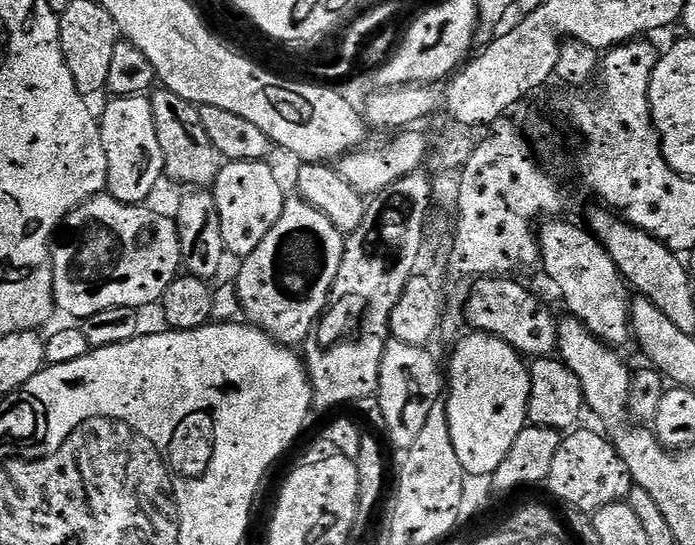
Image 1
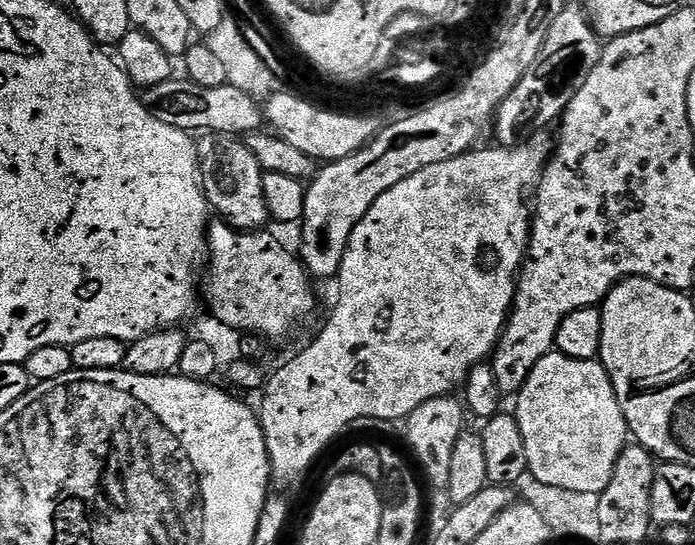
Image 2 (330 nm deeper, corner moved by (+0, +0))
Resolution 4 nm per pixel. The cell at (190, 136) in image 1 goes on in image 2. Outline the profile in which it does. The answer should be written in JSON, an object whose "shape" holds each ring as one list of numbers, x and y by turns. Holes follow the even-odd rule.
{"shape":[[204,134,196,140,196,149,198,150,198,179,201,188,204,189,204,196,208,200,209,209,216,212,217,217,222,218,223,223,230,225,242,232,254,232,265,227,264,223,269,223,268,207,262,190,263,170,258,166,258,158,250,154,247,143,239,139,223,134]]}

